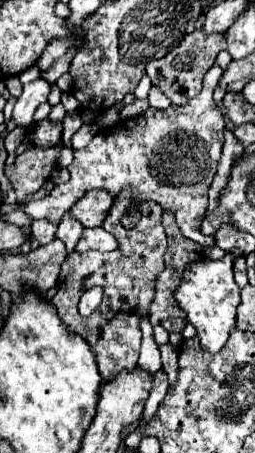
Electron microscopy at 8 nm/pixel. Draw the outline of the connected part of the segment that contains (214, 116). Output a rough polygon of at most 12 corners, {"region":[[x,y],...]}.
{"region":[[214,63],[192,103],[150,107],[74,151],[70,181],[30,201],[60,223],[86,191],[174,213],[200,231],[224,147]]}

